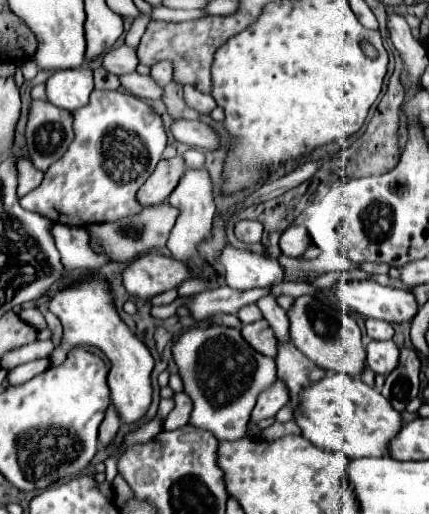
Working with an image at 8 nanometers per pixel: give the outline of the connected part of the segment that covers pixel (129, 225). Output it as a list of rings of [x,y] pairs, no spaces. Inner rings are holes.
[[[161,203],[161,205],[147,207],[143,213],[133,215],[133,217],[127,217],[127,219],[121,219],[117,223],[91,225],[91,227],[87,227],[87,233],[91,237],[91,247],[95,251],[97,251],[95,243],[101,241],[103,247],[99,249],[99,253],[109,253],[115,261],[131,261],[137,255],[143,255],[147,251],[165,247],[167,245],[167,239],[169,239],[169,233],[173,229],[175,221],[177,221],[177,215],[179,215],[179,211],[175,207],[171,207],[169,203]]]

